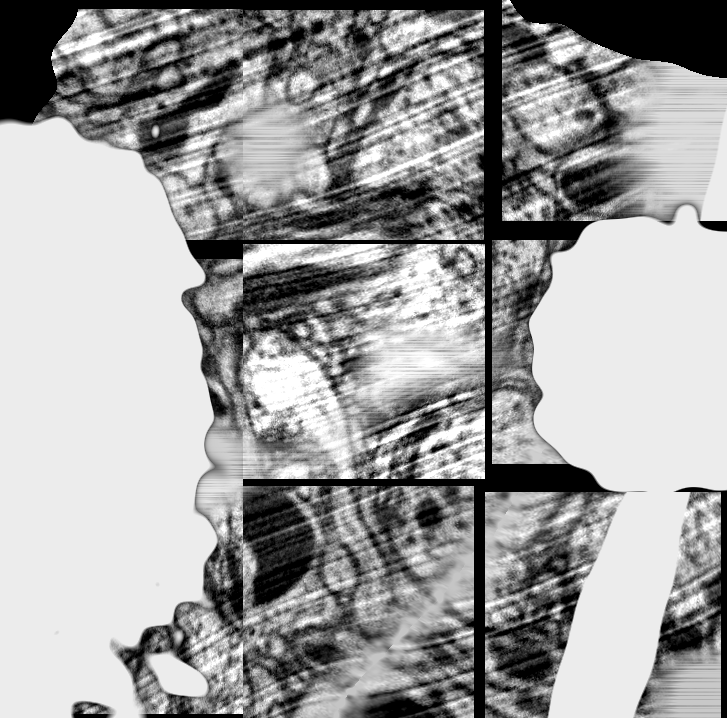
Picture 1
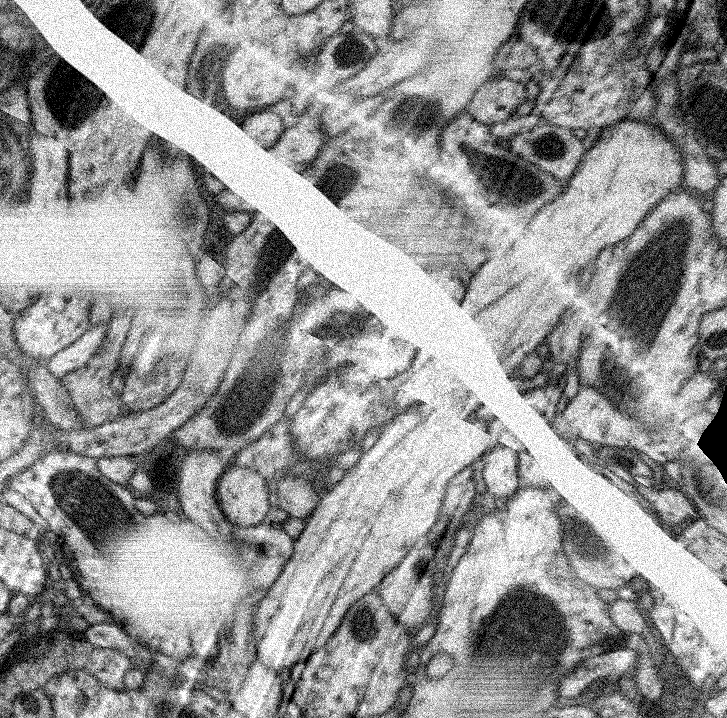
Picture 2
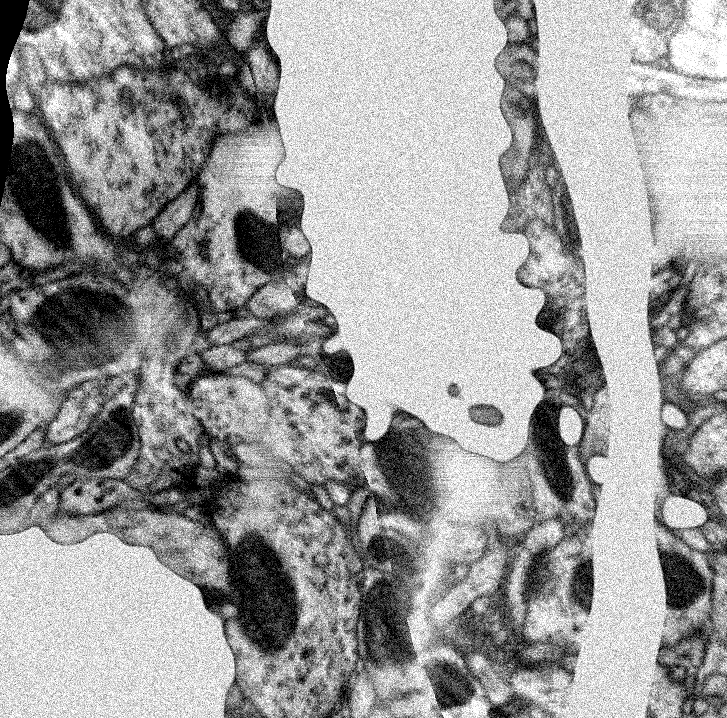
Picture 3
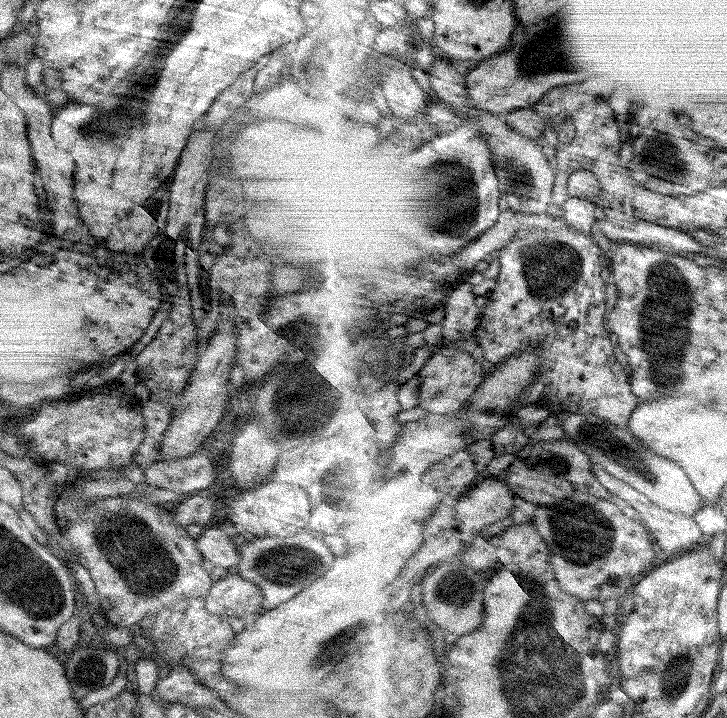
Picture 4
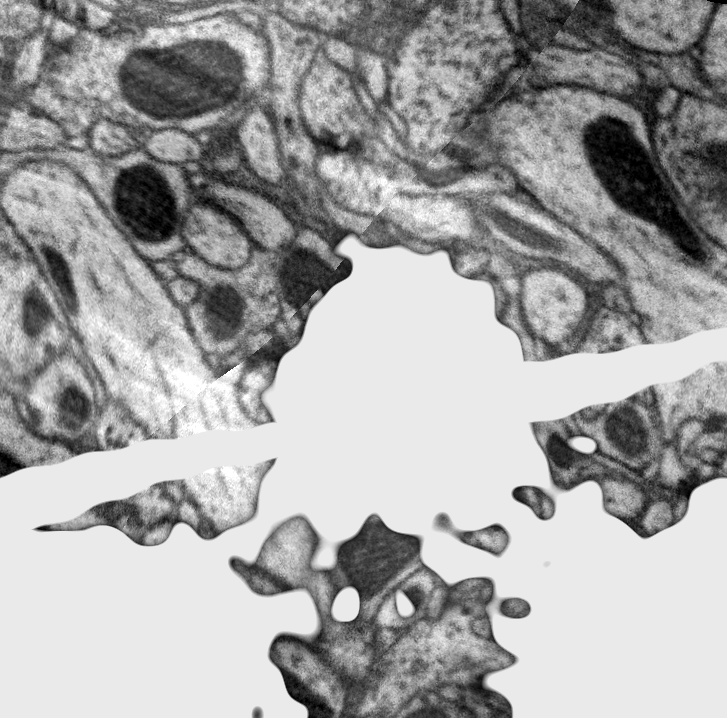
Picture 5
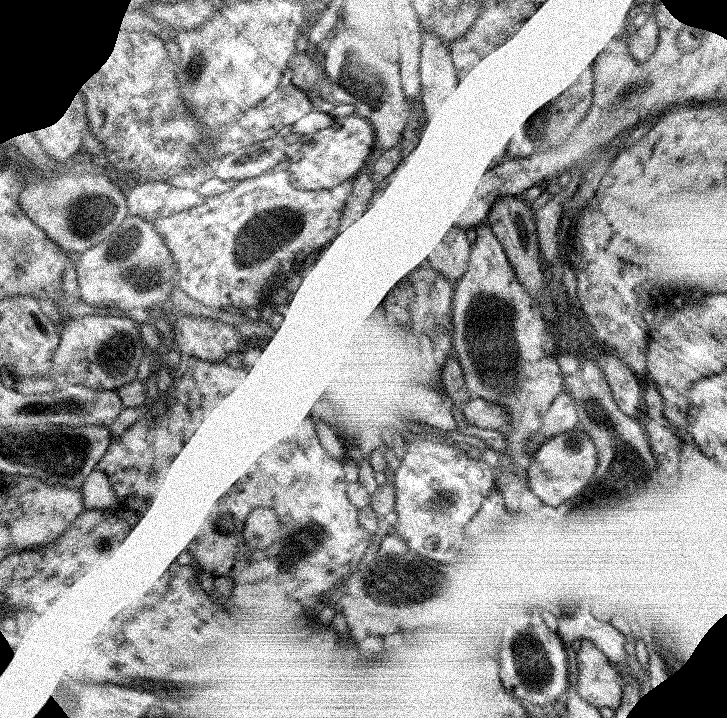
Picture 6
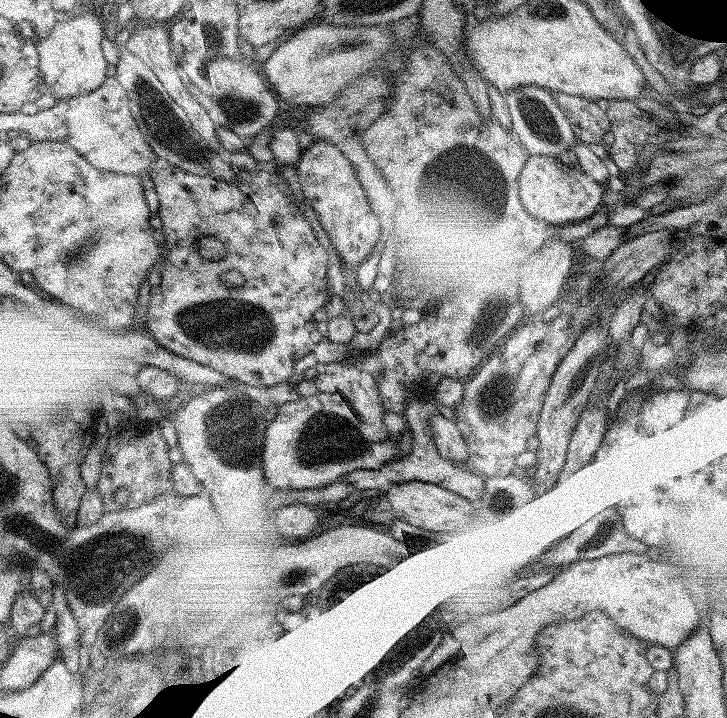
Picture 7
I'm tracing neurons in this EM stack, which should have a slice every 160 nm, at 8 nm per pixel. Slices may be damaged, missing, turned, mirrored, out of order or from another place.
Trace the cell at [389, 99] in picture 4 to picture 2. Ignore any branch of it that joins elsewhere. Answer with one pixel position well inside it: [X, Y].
[371, 11]

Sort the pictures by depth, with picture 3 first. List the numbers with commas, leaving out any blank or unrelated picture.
3, 1, 6, 7, 4, 5, 2

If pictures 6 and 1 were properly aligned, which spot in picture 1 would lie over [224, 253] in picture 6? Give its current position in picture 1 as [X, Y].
[497, 437]

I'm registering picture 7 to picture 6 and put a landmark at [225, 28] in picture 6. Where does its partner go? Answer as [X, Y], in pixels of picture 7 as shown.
[610, 36]

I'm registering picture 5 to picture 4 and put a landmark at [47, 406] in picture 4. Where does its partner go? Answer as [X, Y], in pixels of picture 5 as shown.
[344, 43]

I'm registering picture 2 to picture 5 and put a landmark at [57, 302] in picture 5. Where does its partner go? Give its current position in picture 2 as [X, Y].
[354, 613]

